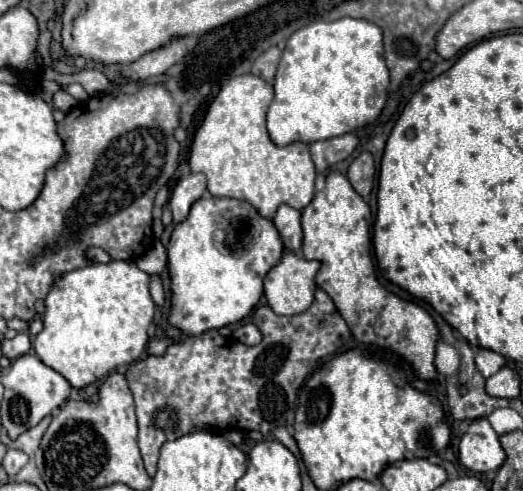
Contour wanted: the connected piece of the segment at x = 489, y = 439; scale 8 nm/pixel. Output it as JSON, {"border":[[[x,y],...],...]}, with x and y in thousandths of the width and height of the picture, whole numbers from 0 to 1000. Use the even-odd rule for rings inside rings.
{"border":[[[912,851],[901,859],[897,876],[878,900],[878,937],[904,961],[954,957],[966,941],[966,921],[954,904],[954,888],[939,872],[931,851]]]}

